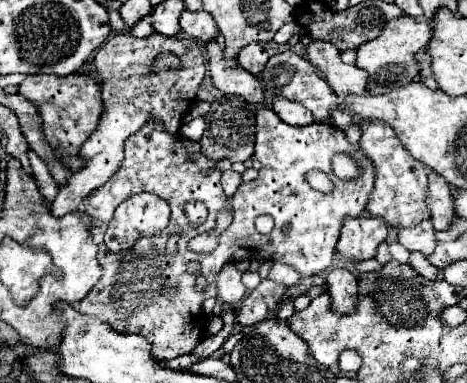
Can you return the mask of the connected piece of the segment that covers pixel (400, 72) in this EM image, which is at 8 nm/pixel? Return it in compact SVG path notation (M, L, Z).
M402 16L402 18L394 18L384 26L384 34L378 36L372 42L366 42L364 46L360 46L360 50L356 50L358 60L356 64L366 70L370 76L368 80L368 92L370 94L386 94L388 90L400 88L410 84L412 80L418 78L420 74L420 64L414 60L414 56L420 50L426 50L428 42L432 40L432 24L430 22L420 22L416 18L410 16Z

